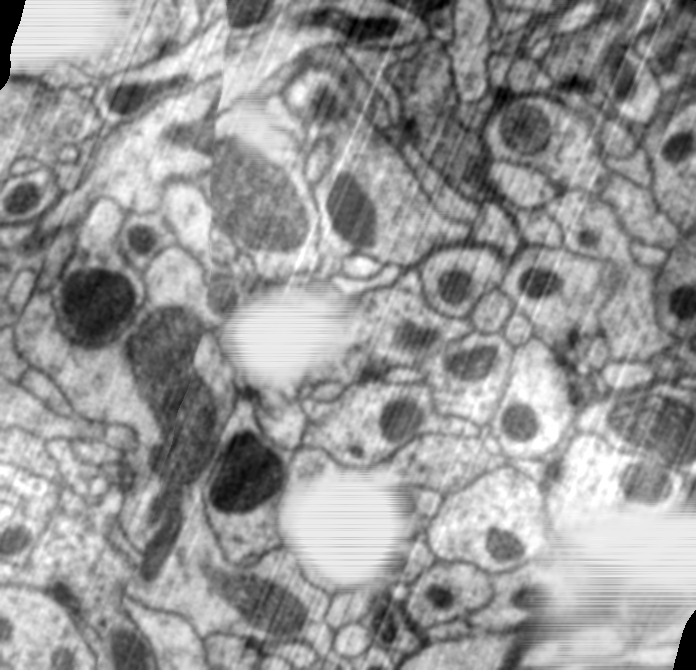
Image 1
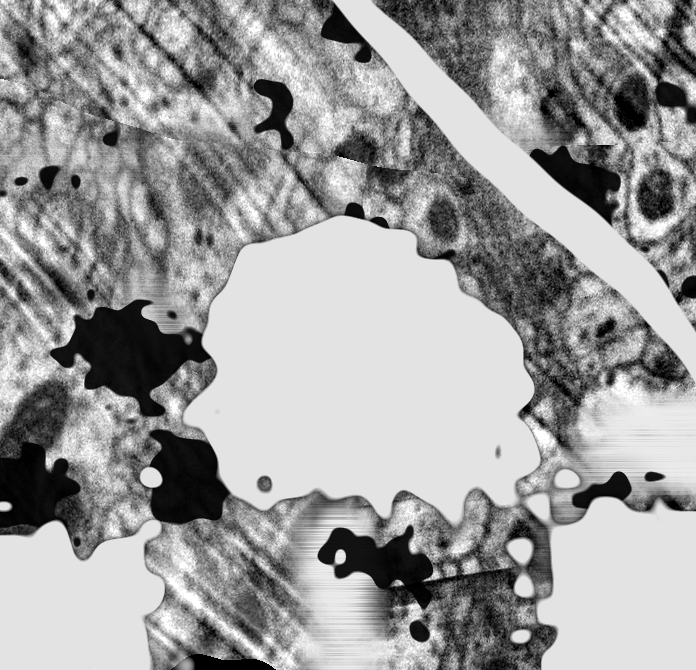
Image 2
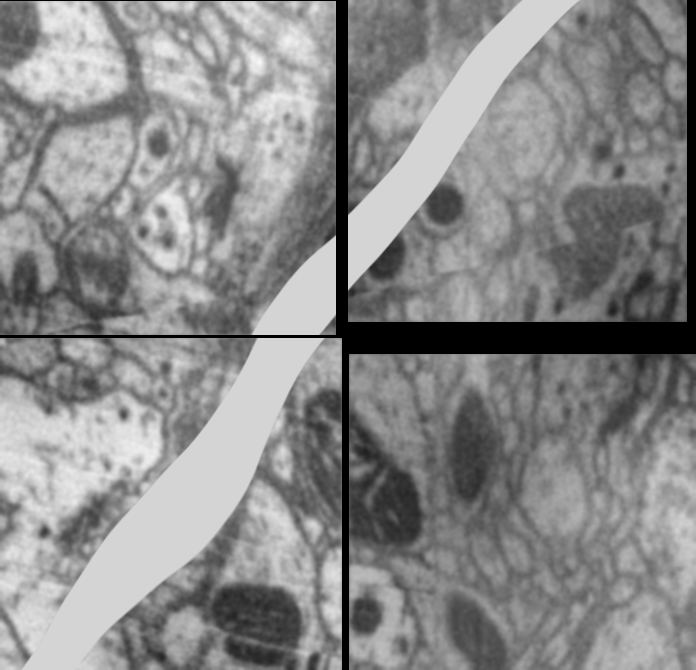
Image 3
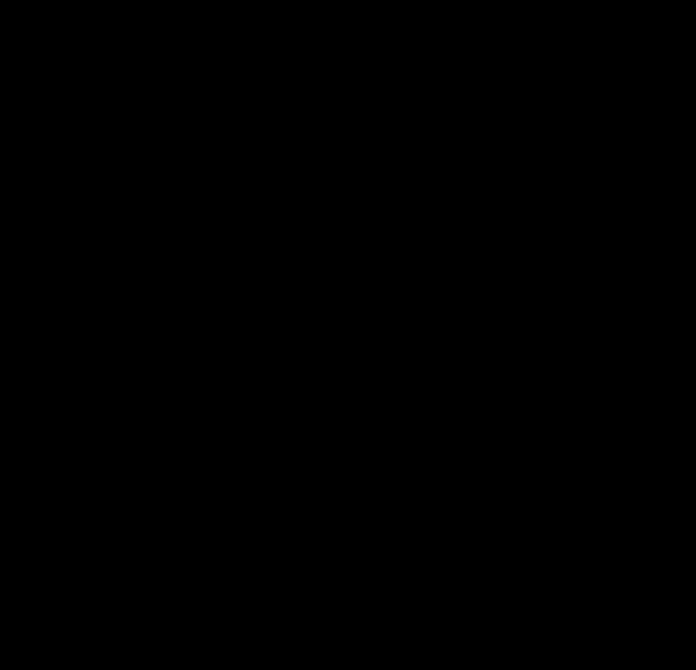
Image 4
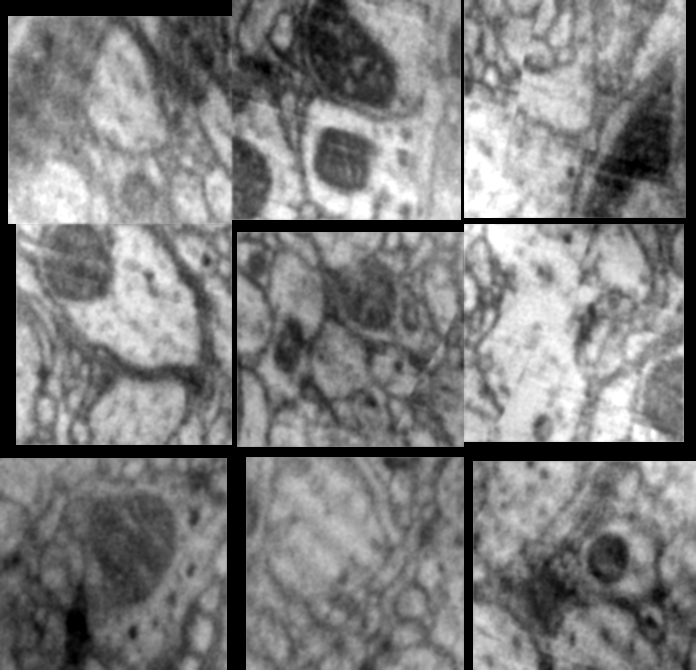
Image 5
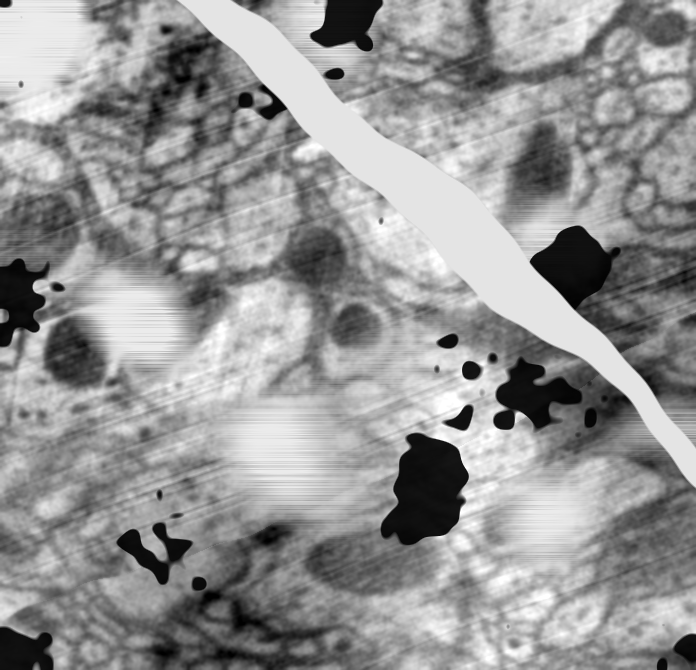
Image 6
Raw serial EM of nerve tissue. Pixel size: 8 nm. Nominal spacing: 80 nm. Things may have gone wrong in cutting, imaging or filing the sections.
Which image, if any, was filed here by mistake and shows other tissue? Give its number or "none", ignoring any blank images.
1

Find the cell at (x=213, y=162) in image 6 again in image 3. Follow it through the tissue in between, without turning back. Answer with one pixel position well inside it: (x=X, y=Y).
(x=134, y=377)

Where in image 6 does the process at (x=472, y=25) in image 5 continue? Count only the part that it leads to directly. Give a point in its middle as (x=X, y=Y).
(x=612, y=106)

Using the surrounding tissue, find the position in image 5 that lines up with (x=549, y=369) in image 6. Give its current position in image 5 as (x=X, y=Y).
(x=676, y=148)

